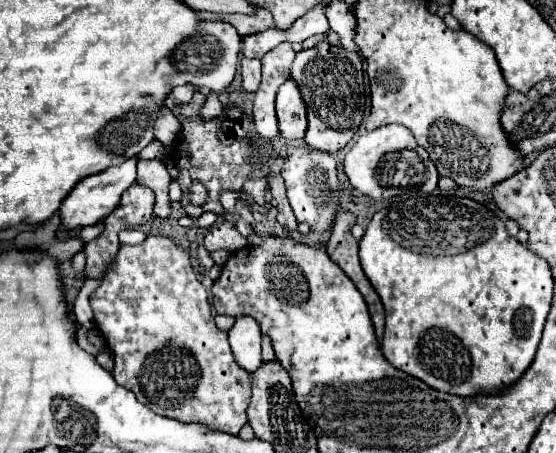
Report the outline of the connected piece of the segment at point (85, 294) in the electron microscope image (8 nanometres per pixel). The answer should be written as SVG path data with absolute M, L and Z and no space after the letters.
M98 277L98 279L86 279L84 281L84 287L80 289L78 299L74 301L74 315L76 315L78 323L82 327L86 327L86 329L92 329L94 327L94 313L92 313L92 307L90 307L88 301L90 301L92 291L96 291L94 287L100 285L100 283L102 283L102 277Z

